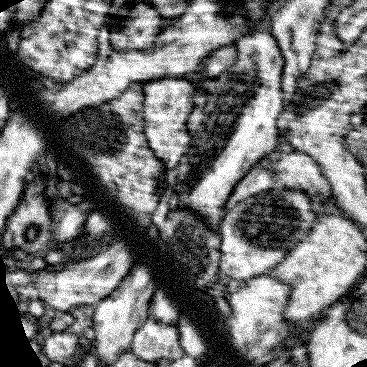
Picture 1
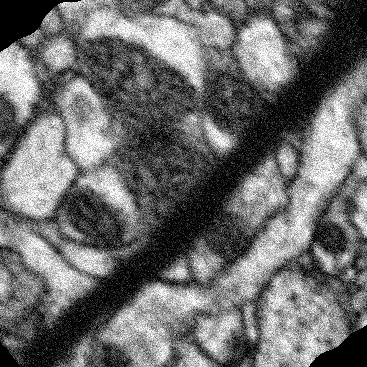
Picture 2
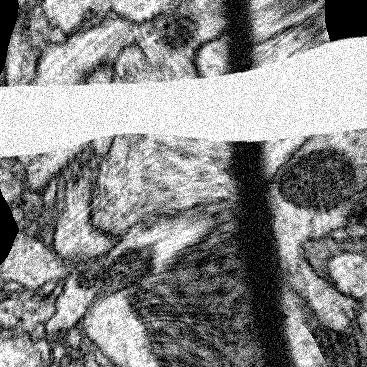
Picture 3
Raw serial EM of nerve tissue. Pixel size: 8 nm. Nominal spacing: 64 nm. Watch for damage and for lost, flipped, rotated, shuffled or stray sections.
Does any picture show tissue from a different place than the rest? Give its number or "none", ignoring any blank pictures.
none

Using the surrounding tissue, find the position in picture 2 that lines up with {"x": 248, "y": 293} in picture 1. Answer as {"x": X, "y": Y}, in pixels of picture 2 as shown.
{"x": 97, "y": 148}

